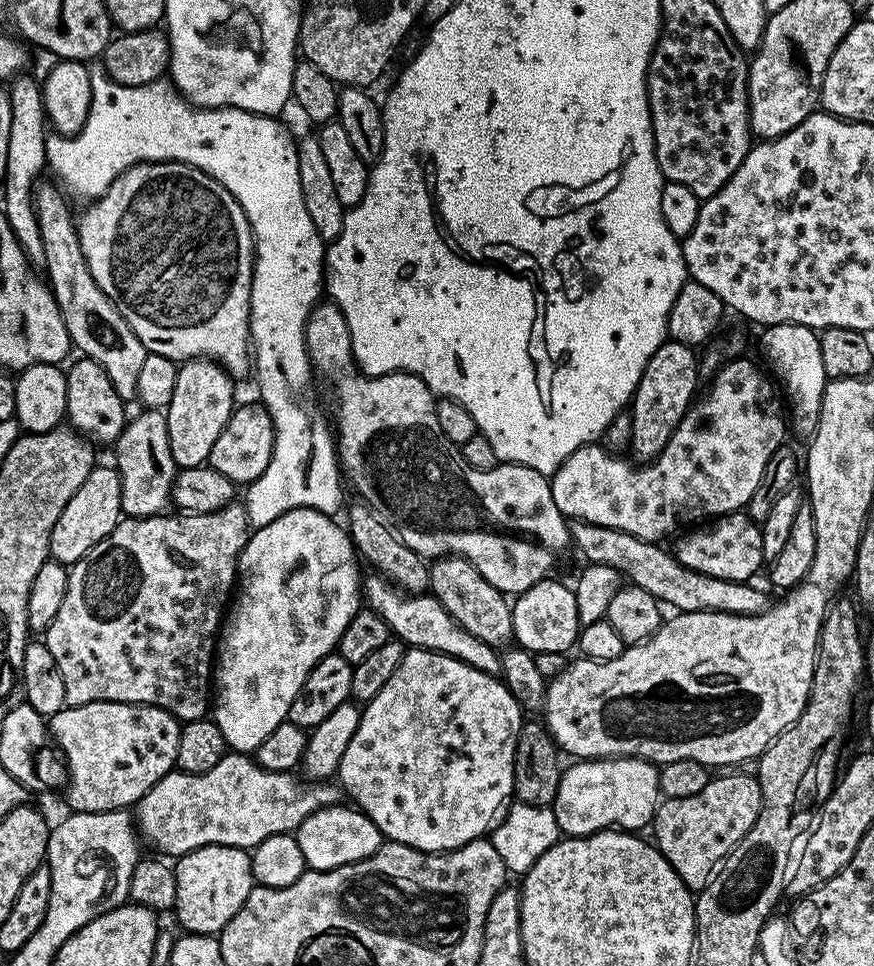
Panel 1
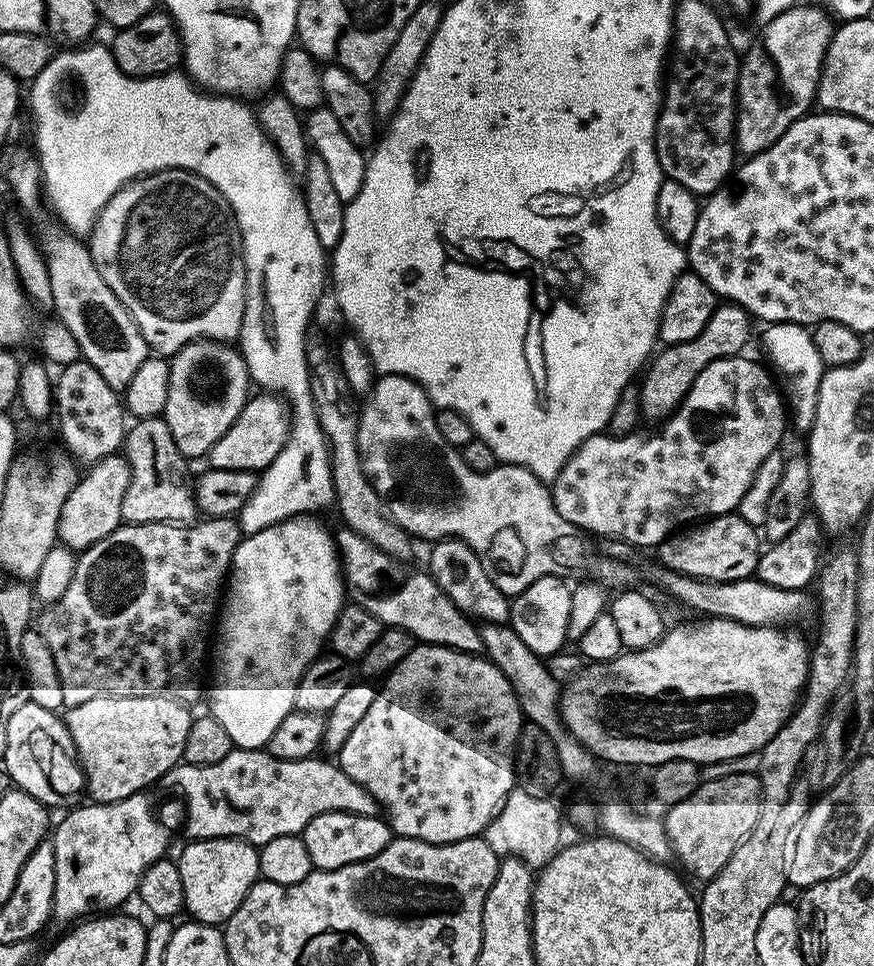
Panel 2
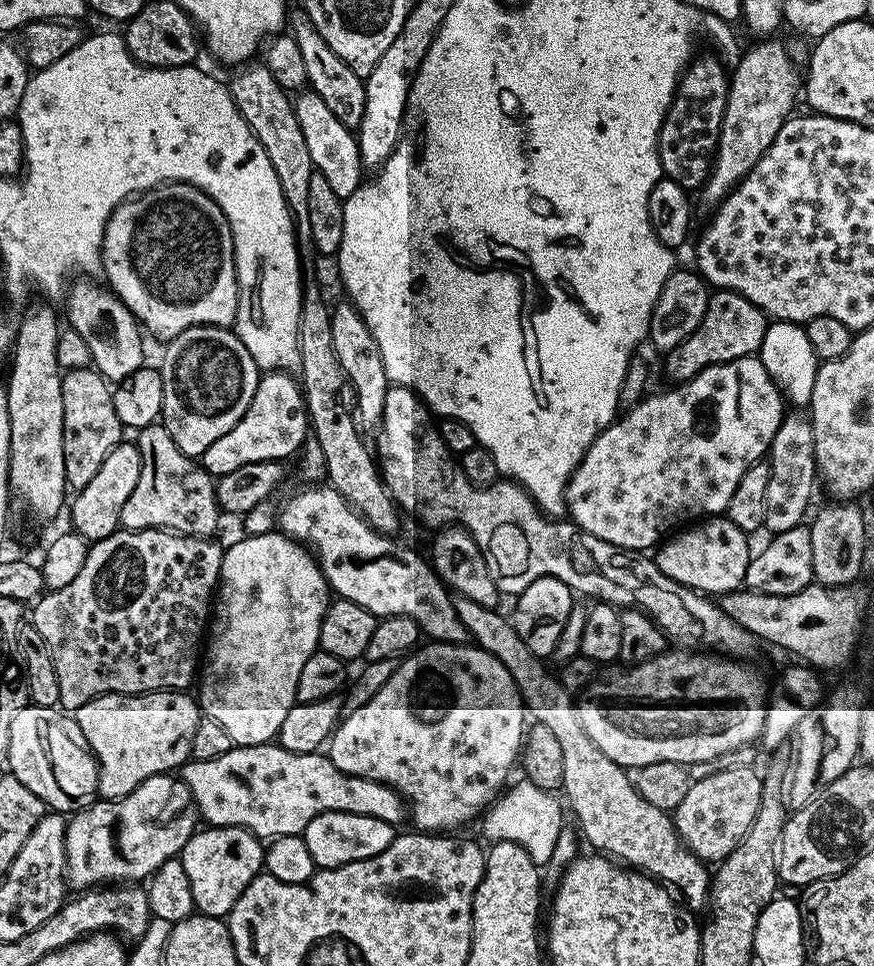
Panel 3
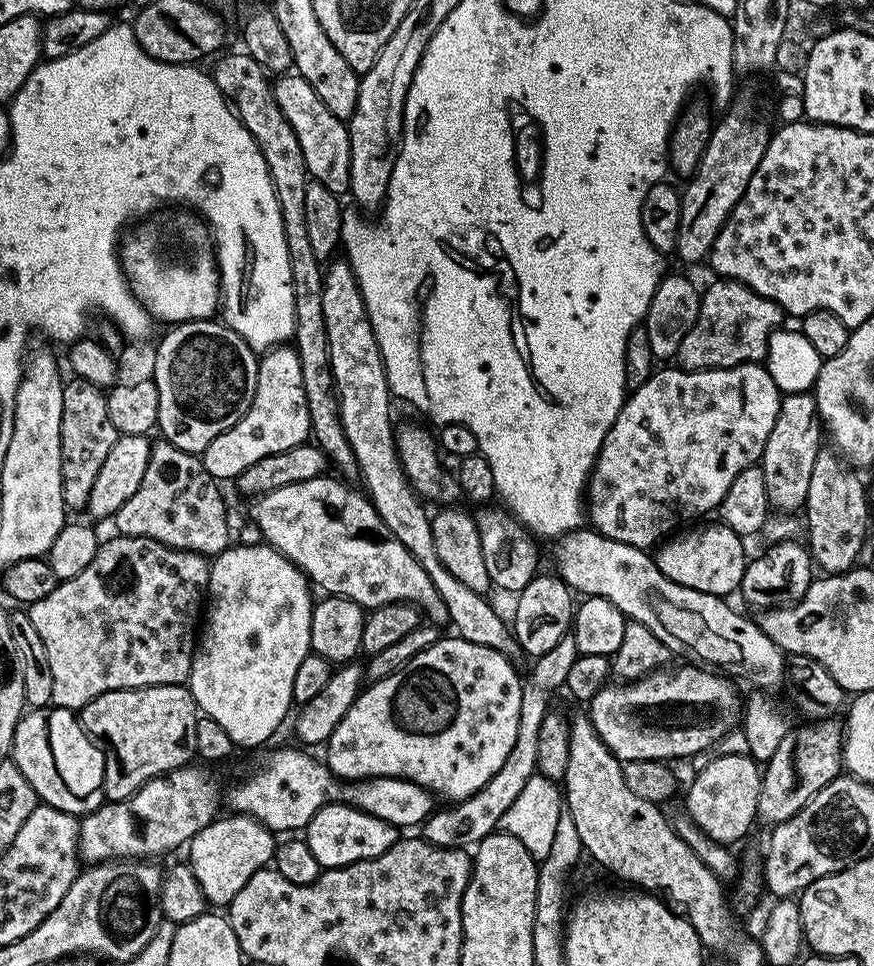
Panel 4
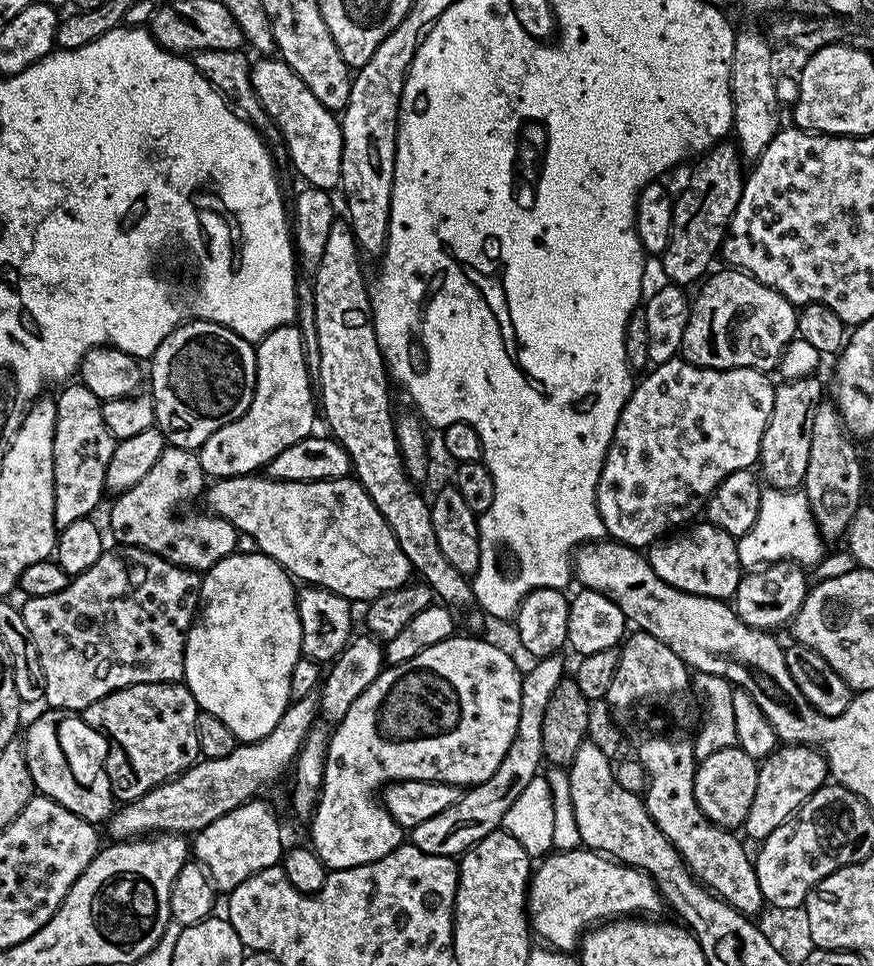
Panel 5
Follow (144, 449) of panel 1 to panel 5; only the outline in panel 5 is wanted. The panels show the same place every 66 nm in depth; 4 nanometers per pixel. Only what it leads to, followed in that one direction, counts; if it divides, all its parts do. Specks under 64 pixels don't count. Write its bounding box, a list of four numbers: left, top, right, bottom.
[107,447,238,573]

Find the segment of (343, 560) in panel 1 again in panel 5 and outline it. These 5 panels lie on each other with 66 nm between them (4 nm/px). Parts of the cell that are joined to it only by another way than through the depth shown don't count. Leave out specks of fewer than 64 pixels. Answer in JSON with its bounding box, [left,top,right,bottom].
[183,550,302,742]

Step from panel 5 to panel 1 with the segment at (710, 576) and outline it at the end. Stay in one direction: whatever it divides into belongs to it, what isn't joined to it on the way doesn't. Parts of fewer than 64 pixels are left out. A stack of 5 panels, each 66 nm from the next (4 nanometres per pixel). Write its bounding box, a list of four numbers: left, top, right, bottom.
[674,511,765,582]

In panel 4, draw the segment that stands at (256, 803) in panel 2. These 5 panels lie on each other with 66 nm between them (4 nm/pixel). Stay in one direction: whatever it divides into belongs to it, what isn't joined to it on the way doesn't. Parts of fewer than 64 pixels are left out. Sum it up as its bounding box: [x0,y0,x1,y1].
[226,748,433,834]

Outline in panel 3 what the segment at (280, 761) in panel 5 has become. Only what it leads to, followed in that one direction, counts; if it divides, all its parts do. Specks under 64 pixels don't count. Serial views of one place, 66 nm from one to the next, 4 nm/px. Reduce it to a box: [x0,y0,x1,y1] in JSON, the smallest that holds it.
[66,774,198,890]

